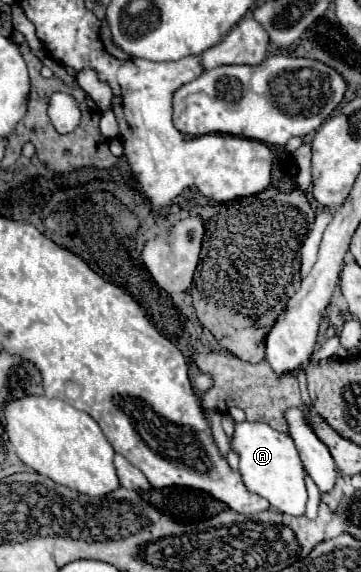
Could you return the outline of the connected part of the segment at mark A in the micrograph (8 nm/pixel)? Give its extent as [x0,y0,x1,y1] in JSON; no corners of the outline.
[231,421,305,517]

